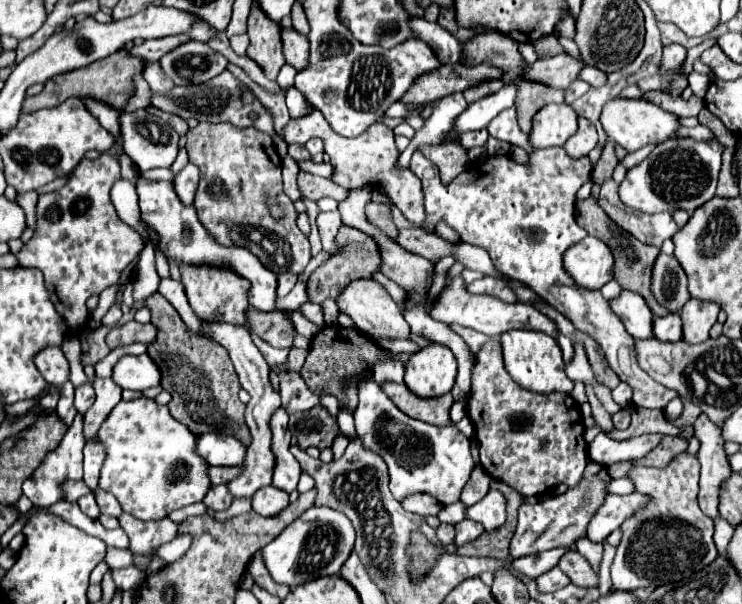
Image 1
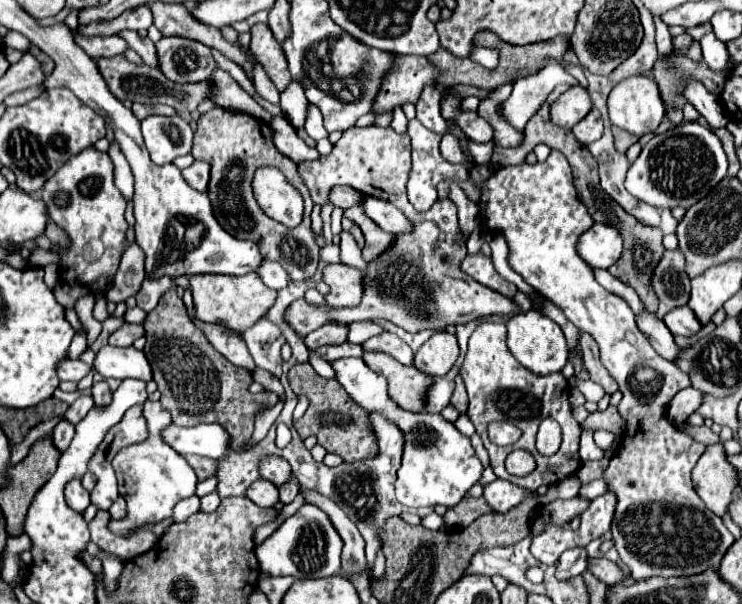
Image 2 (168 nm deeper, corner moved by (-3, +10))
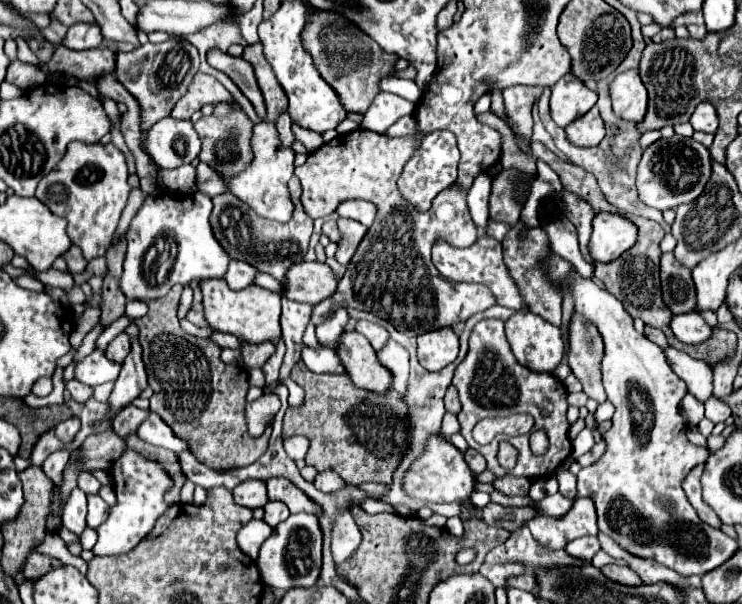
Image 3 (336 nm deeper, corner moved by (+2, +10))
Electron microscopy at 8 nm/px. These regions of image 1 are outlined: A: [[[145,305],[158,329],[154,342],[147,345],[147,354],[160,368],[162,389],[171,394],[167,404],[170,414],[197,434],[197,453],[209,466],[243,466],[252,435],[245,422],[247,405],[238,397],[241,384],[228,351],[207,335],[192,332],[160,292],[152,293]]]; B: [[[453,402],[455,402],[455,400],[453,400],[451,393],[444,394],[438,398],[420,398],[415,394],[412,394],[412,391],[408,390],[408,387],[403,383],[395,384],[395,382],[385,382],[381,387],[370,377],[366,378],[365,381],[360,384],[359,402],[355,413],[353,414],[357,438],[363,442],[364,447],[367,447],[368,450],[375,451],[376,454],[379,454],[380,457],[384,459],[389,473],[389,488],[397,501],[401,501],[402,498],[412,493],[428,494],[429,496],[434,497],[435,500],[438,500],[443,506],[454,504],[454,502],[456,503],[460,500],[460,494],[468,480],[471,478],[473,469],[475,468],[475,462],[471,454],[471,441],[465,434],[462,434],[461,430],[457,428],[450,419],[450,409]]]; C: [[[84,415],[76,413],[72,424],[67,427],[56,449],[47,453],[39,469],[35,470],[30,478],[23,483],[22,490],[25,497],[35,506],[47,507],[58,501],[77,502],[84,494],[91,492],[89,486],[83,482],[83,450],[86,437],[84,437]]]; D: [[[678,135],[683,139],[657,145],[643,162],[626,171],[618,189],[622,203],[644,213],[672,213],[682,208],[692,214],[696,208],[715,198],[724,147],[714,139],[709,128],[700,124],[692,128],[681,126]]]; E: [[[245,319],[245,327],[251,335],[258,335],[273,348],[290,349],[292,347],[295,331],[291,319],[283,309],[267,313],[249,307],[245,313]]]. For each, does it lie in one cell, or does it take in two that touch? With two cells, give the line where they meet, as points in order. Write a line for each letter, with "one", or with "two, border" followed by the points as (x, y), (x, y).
A: two, border (197, 436), (207, 431), (221, 430), (224, 433), (234, 435), (248, 445)
B: two, border (382, 387), (381, 389), (402, 411), (415, 419), (438, 426), (453, 424)
C: two, border (82, 481), (64, 480), (59, 485), (60, 497), (62, 499)
D: two, border (683, 138), (688, 136), (703, 141), (713, 139)
E: one

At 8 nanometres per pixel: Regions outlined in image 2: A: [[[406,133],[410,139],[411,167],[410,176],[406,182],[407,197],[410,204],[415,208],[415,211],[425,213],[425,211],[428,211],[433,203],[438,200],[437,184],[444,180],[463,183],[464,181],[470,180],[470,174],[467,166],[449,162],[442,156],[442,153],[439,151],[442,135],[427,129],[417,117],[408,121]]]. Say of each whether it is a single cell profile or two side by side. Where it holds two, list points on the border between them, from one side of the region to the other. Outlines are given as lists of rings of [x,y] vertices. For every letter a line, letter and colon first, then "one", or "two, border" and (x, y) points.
A: one

